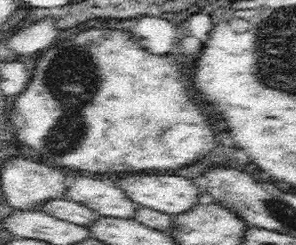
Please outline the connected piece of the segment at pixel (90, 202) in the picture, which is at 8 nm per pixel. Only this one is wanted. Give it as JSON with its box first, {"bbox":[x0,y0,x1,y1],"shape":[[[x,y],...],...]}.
{"bbox":[66,176,136,218],"shape":[[[78,176],[70,186],[66,198],[92,208],[100,216],[132,218],[136,212],[136,204],[130,202],[130,198],[124,196],[124,192],[118,190],[112,180]]]}

